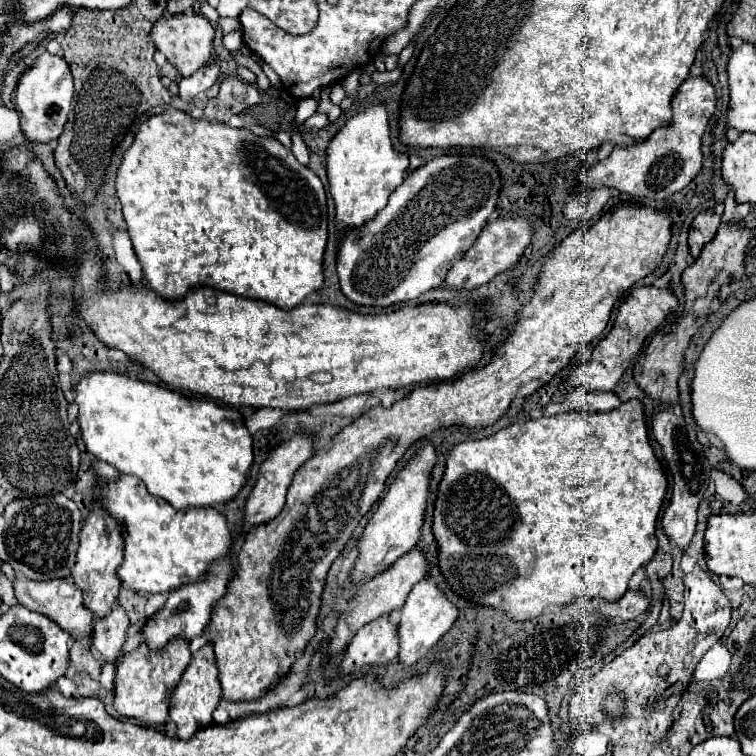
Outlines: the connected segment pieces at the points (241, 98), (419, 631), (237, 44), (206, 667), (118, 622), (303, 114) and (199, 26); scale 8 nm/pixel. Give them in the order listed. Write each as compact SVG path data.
M226 78L220 82L220 92L216 98L206 102L204 114L210 122L228 122L234 114L254 106L260 102L260 92L256 86L240 80L240 78Z
M430 578L420 580L414 586L414 590L408 594L408 600L402 608L402 618L398 624L398 644L400 644L398 660L400 664L404 668L412 668L452 628L452 624L456 622L456 616L458 616L458 608L440 594L438 586Z
M234 30L234 32L230 32L230 34L224 36L224 48L226 50L234 52L234 50L240 50L242 46L244 46L244 40L242 40L242 34L238 30Z
M210 644L200 648L198 652L192 654L192 660L188 668L184 670L176 690L170 696L170 720L176 724L176 736L182 740L188 740L194 732L206 728L212 724L212 712L216 710L220 698L222 698L222 688L218 680L218 666L214 658L214 650Z
M116 604L112 608L112 614L102 620L94 620L94 634L92 634L92 648L100 654L100 660L104 664L114 664L118 658L118 652L126 640L126 630L130 626L130 620L126 612Z
M306 98L299 101L297 105L297 111L294 122L296 124L302 124L310 116L316 112L316 108L319 105L319 100L314 98Z
M170 14L168 18L162 16L160 20L156 20L150 34L152 34L152 40L154 40L156 48L170 60L172 66L176 66L176 70L182 76L194 74L214 54L214 44L212 44L214 28L200 14Z

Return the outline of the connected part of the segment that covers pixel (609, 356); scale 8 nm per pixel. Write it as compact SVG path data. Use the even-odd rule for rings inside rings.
M646 286L646 288L632 290L630 296L620 304L612 330L593 349L590 362L582 364L580 368L576 368L570 374L574 386L580 386L584 390L610 392L616 386L616 382L622 378L624 370L636 360L644 340L664 322L664 318L674 308L678 308L678 302L676 302L676 296L672 294L670 288Z

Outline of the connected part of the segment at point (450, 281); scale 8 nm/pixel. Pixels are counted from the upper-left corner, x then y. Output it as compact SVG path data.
M524 218L490 220L476 238L476 242L472 244L472 248L468 250L468 254L464 254L464 260L456 262L452 270L448 270L442 286L448 290L466 290L466 292L478 290L482 284L488 284L496 274L506 272L510 266L514 266L522 256L524 248L530 244L530 238L532 238L532 228Z

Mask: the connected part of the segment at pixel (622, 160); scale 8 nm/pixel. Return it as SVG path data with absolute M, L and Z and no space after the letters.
M700 76L684 80L672 98L672 122L656 128L644 142L636 146L616 146L612 154L594 164L580 180L576 194L596 188L614 188L622 194L664 200L686 188L702 168L702 134L716 110L714 88Z

